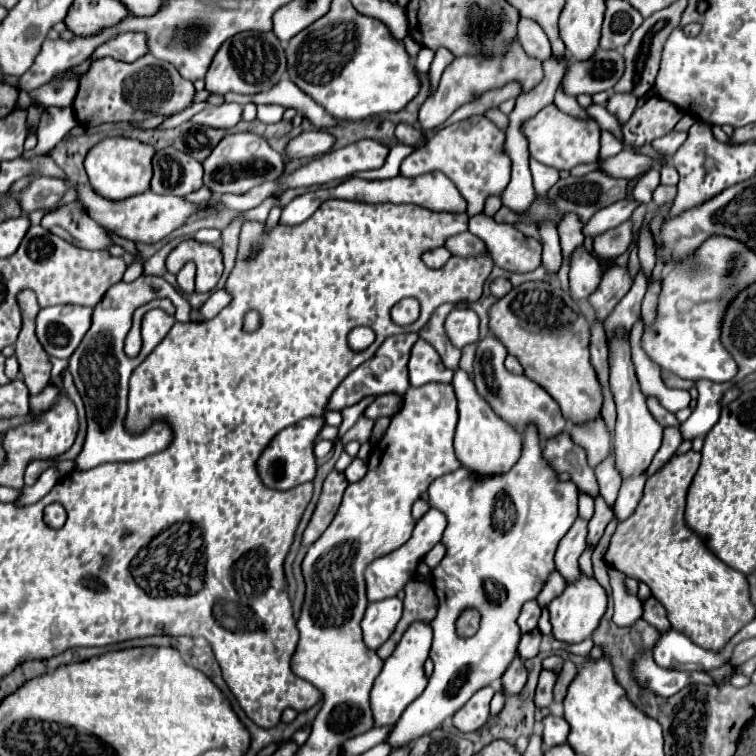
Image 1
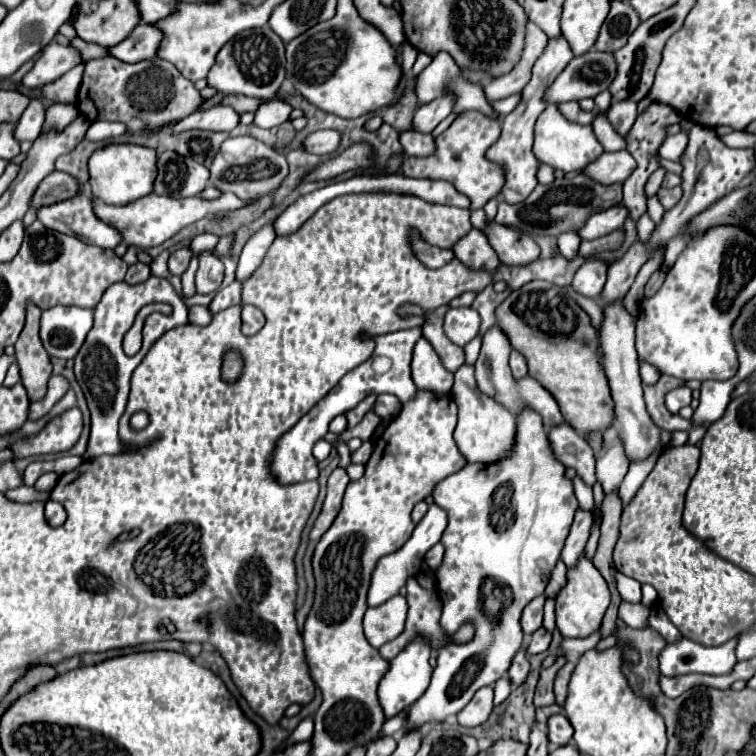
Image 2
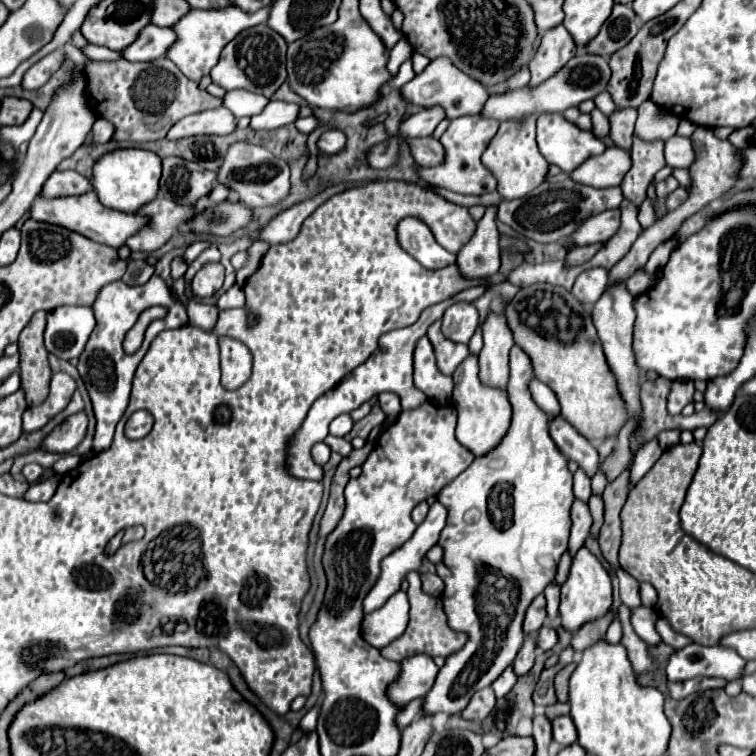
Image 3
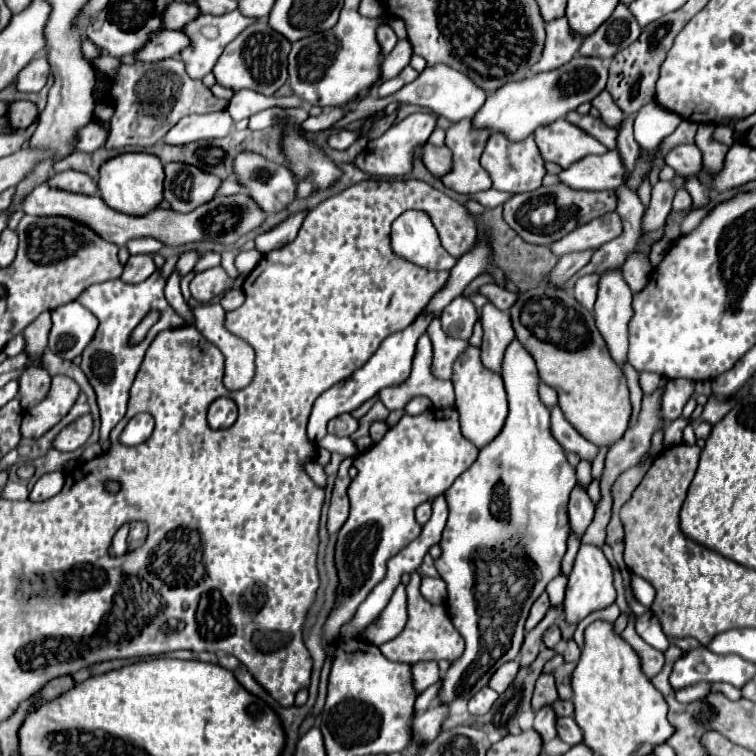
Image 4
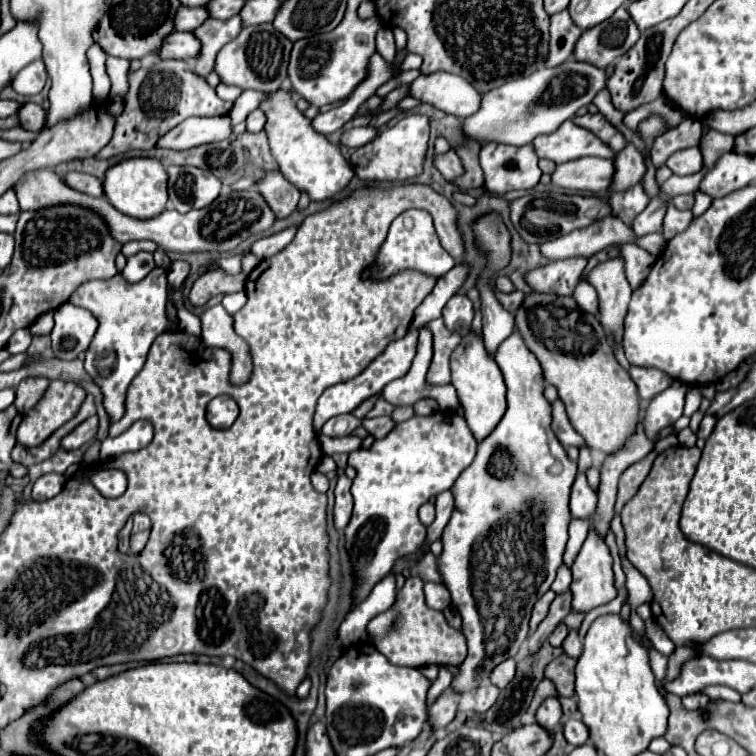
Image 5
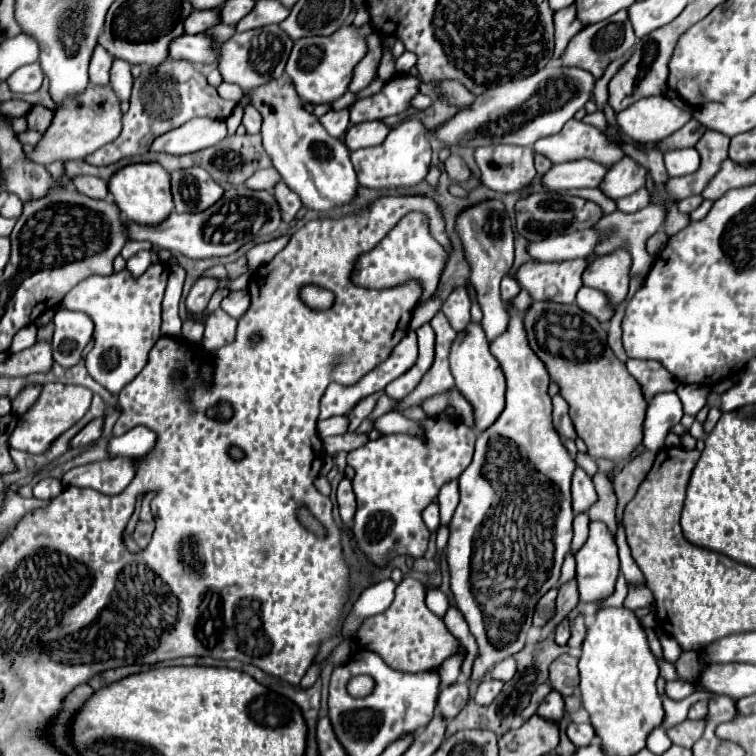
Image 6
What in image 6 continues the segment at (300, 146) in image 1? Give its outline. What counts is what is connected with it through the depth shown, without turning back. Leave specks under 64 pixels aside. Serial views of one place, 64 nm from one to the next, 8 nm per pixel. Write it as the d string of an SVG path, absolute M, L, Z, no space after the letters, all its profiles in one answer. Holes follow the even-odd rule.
M380 120L360 122L360 124L354 124L354 126L350 126L346 130L344 144L350 150L358 150L358 148L366 148L366 146L376 146L376 144L384 142L388 132L390 132L390 126L382 124Z

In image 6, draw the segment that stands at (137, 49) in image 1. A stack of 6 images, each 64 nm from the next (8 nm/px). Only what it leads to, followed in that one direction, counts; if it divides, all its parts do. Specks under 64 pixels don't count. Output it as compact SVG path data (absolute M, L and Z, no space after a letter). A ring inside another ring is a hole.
M182 34L168 46L168 56L188 60L192 64L218 64L218 48L212 38L204 34Z

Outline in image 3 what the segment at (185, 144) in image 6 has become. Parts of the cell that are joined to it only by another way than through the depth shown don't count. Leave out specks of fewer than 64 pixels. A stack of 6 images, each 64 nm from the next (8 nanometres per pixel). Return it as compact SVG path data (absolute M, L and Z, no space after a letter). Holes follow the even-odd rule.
M218 106L214 110L206 110L200 114L192 114L182 118L180 122L176 122L170 130L168 130L168 140L180 140L186 136L194 136L194 134L230 134L236 130L236 118L234 114L224 108Z

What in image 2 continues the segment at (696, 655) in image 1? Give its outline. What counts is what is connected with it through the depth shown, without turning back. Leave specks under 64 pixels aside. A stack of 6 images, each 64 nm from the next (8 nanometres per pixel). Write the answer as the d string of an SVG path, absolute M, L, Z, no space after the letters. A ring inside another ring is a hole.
M680 638L676 642L668 642L664 650L660 650L658 654L660 672L664 676L678 676L692 672L728 674L736 664L734 648L736 648L736 638L714 648Z

